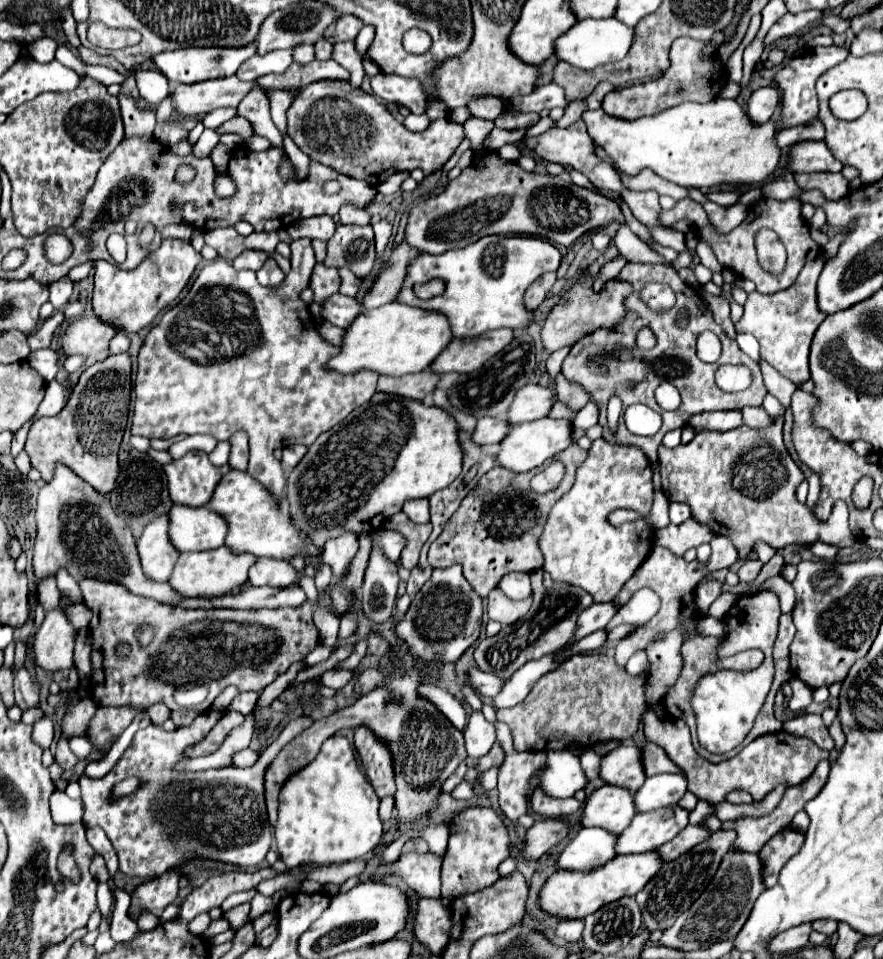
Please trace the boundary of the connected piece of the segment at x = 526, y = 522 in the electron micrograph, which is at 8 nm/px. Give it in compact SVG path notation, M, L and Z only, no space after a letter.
M571 444L567 450L557 454L555 460L563 462L565 476L555 490L549 490L545 494L537 494L529 482L549 464L543 464L531 472L507 472L507 468L499 466L491 468L471 490L471 494L467 494L467 500L463 500L459 510L451 516L447 528L431 544L429 564L433 568L447 568L453 564L461 564L465 578L479 596L487 596L507 572L533 572L543 568L543 554L539 548L539 536L543 534L543 524L547 522L553 504L557 504L557 500L567 490L571 490L577 466L581 466L585 458L587 450L579 448L577 444Z

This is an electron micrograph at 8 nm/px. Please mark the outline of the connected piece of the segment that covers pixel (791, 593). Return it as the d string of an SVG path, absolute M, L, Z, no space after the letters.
M775 576L775 578L769 578L767 582L761 584L759 590L773 590L779 600L781 600L781 612L783 614L791 614L795 604L797 604L797 598L795 598L795 590L789 582L785 582L781 576Z

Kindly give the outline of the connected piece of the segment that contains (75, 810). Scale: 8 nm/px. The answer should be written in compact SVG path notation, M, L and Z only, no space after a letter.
M57 790L50 797L50 811L57 824L79 822L81 816L83 816L83 802L81 800L71 800L65 792Z

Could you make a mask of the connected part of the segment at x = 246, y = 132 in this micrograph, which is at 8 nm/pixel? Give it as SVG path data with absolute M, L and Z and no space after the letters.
M235 116L235 118L231 118L231 120L227 120L225 124L221 124L219 128L217 128L217 132L219 134L239 134L241 138L251 138L253 136L253 130L251 130L251 124L245 120L245 118L241 118L241 116Z

